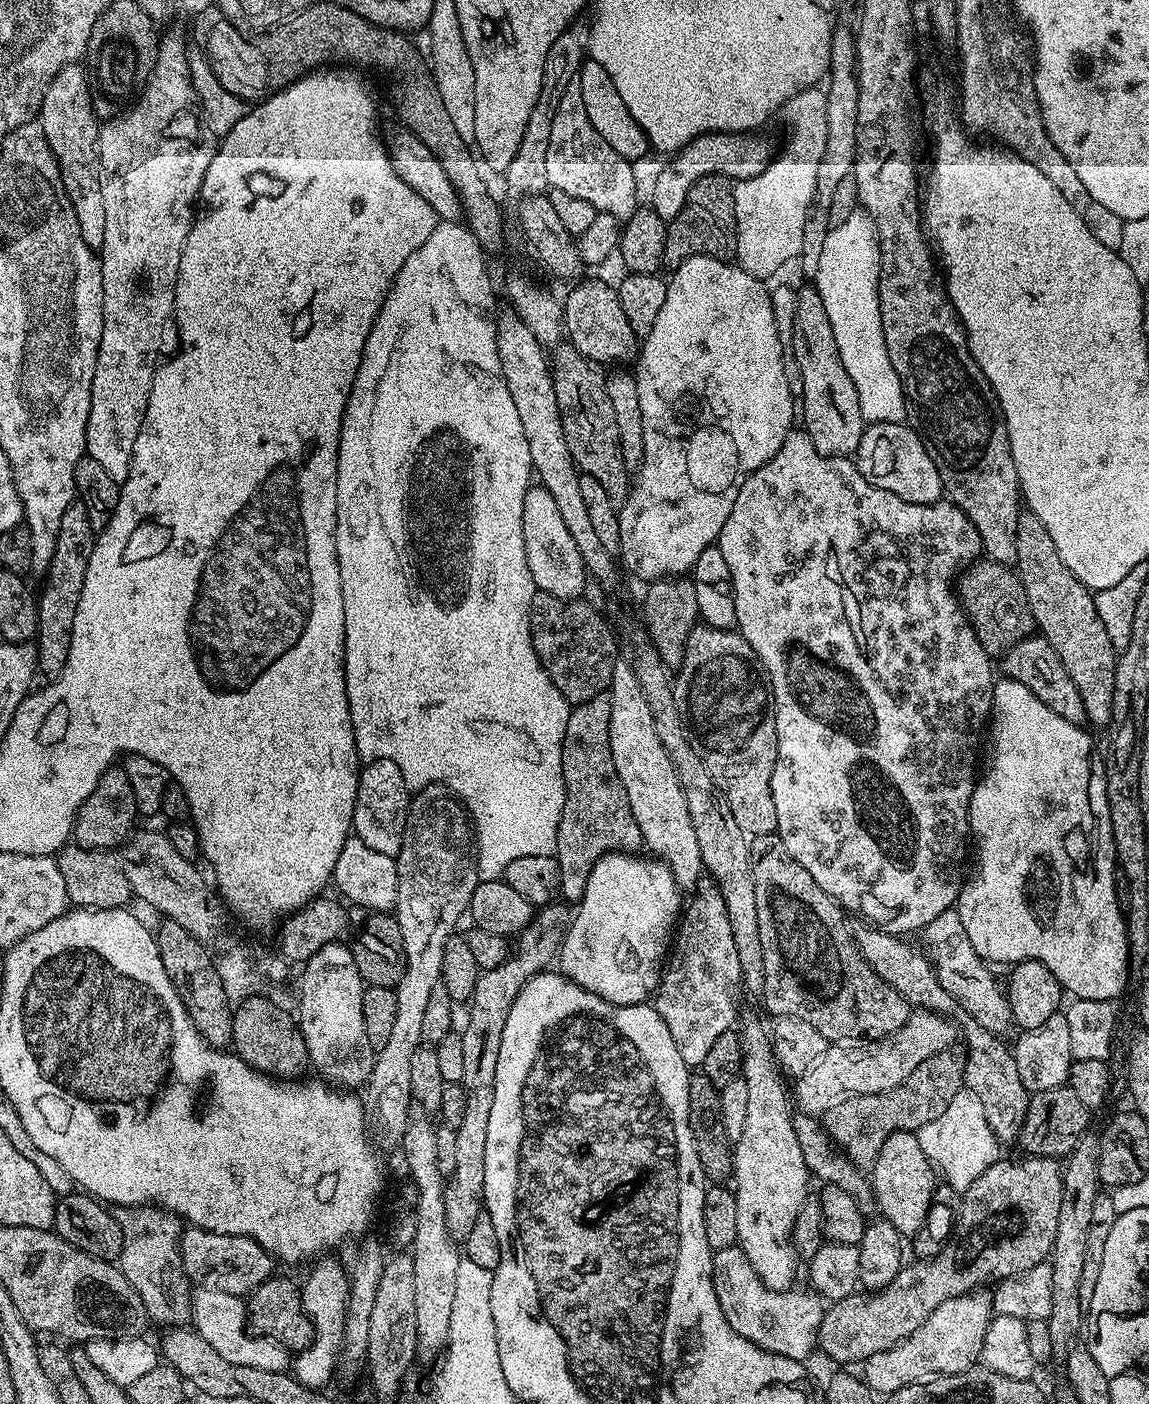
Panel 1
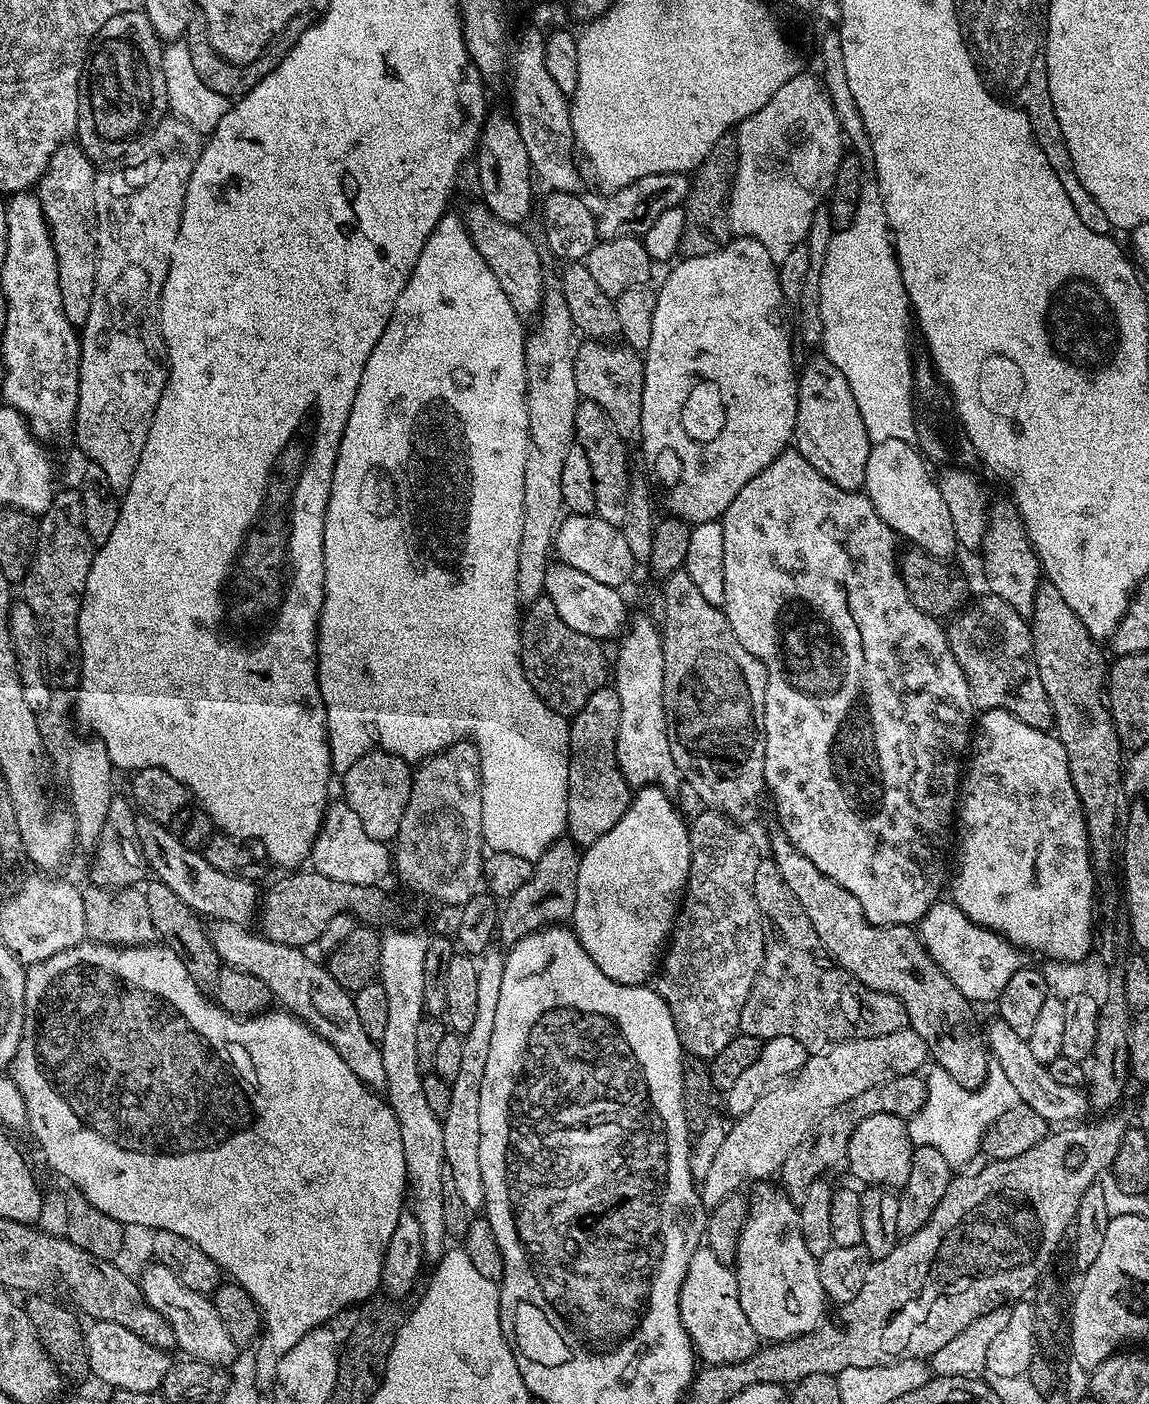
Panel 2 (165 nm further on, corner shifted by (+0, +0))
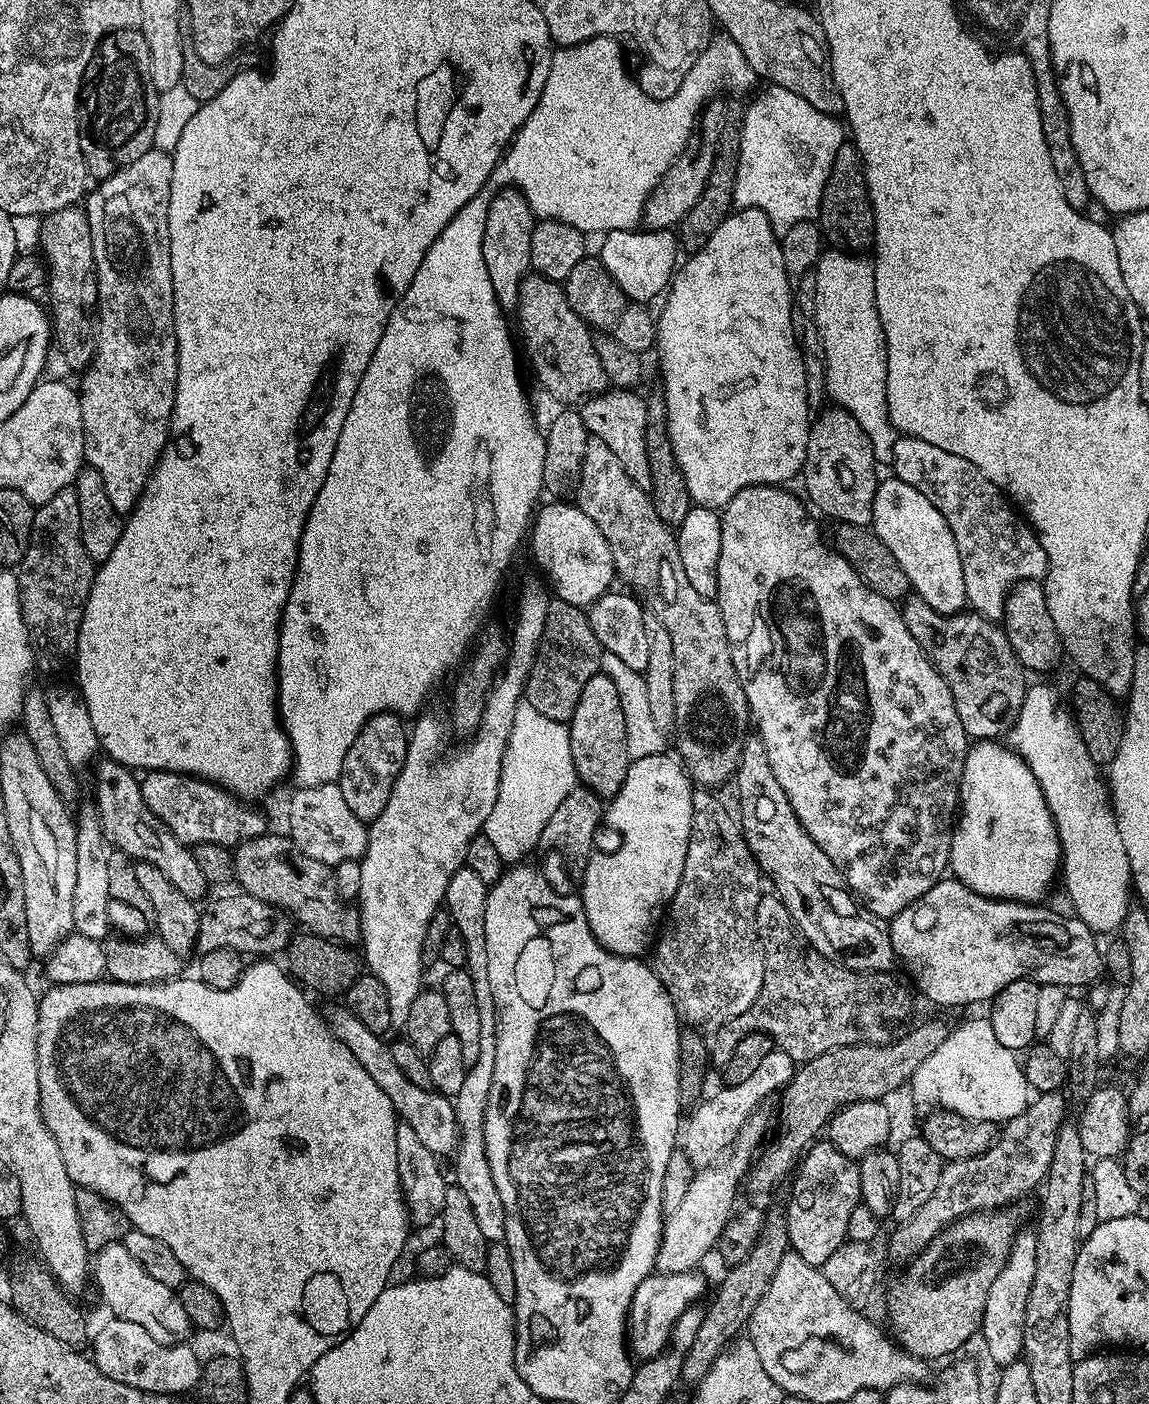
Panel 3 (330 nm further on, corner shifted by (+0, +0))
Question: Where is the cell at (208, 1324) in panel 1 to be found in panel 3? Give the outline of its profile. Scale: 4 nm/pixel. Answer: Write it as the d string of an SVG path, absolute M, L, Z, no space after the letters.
M123 1242L102 1246L102 1250L95 1253L94 1263L90 1268L91 1275L96 1280L96 1288L104 1299L113 1317L126 1322L138 1322L150 1338L163 1344L178 1344L189 1339L190 1325L186 1318L186 1310L182 1310L182 1302L177 1289L162 1286L146 1270L142 1270L140 1263L130 1258Z

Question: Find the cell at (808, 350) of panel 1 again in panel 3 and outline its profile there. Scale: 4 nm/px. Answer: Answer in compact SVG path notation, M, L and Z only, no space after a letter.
M839 406L825 407L816 417L811 421L808 429L806 458L802 473L802 481L804 480L804 488L808 491L807 499L811 507L815 511L817 508L818 511L833 516L833 521L841 524L871 525L874 494L878 483L878 475L876 476L878 461L870 446L870 438L866 438L866 430L862 430L862 426L854 422L854 416Z

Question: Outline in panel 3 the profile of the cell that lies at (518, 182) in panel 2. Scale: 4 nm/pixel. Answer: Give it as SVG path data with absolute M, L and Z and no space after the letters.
M508 186L493 195L486 218L486 234L482 234L482 258L486 262L486 274L490 274L490 286L494 286L494 294L505 310L515 309L520 302L520 287L532 267L531 234L537 223L538 218L523 192Z

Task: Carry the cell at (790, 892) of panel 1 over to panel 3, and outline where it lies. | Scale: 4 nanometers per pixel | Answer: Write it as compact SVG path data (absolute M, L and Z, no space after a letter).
M775 894L761 895L758 910L754 914L754 926L764 955L762 990L758 990L758 998L754 998L746 1014L726 1022L714 1033L710 1056L715 1063L717 1060L717 1065L724 1065L730 1054L734 1054L734 1046L738 1046L738 1042L742 1042L742 1038L746 1038L746 1034L751 1032L766 1034L772 1039L775 1047L790 1054L790 1058L797 1062L818 1058L827 1051L851 1044L891 1044L908 1032L914 1020L912 996L908 993L906 985L899 984L892 977L891 971L851 972L849 968L818 954L818 950L810 947L807 940L797 932L790 910L786 910L780 897Z

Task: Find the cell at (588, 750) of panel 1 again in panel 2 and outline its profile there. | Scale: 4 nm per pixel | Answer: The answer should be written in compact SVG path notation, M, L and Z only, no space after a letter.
M605 686L594 690L590 698L586 698L586 706L577 716L571 717L568 726L568 826L567 839L577 846L593 844L606 830L610 830L626 814L632 804L633 789L628 787L628 779L618 767L618 754L616 753L616 735L618 722L622 718L622 702L618 702L615 687Z

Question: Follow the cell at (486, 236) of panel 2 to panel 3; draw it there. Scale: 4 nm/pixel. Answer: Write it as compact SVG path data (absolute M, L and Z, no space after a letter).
M537 274L525 276L520 287L520 302L514 309L514 315L520 319L520 332L524 335L524 344L528 347L528 356L532 359L532 368L536 371L537 382L554 399L561 400L564 403L561 405L575 405L572 404L575 400L583 402L609 387L606 374L602 370L602 362L598 362L596 342L590 331L590 325L581 316L574 314L563 287L557 281Z

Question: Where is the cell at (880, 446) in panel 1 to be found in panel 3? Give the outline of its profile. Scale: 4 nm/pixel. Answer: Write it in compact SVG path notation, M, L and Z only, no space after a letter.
M895 478L881 479L876 485L870 528L886 546L886 550L894 554L898 566L902 566L902 574L906 574L909 589L915 595L921 596L926 606L930 606L942 616L950 616L967 605L966 582L962 582L962 558L958 554L958 542L954 542L954 534L950 526L946 526L946 518L942 518L934 502L930 502L930 498L922 494L922 490L914 490L910 482Z

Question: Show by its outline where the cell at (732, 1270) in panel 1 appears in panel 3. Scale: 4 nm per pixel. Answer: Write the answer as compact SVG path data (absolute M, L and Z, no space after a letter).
M700 1270L691 1272L666 1272L647 1276L634 1290L632 1306L628 1310L630 1325L630 1348L641 1361L651 1360L669 1347L672 1338L672 1327L688 1308L704 1292L704 1276Z

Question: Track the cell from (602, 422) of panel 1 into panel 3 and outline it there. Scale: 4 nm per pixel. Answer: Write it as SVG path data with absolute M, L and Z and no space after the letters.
M589 435L588 441L586 442L586 454L582 458L582 474L580 475L580 484L574 493L574 503L576 507L582 510L582 514L586 514L586 518L590 518L590 522L594 522L594 526L598 526L598 530L602 530L602 534L608 543L610 554L614 558L617 577L619 577L621 581L624 579L625 582L629 584L627 587L639 597L643 607L647 609L651 615L656 616L658 622L662 622L662 626L666 626L666 631L670 634L670 642L674 646L674 714L676 715L674 732L675 736L677 735L677 750L675 749L675 751L678 753L679 759L682 761L689 777L691 777L697 785L712 786L708 784L724 784L727 780L729 783L729 781L735 777L736 767L740 761L740 745L742 743L742 737L745 735L745 733L743 734L744 727L746 727L747 724L749 727L750 724L750 713L748 710L748 699L742 690L740 679L736 673L736 667L732 661L732 644L726 638L726 626L722 622L720 607L718 607L713 597L698 594L698 590L694 590L694 586L690 586L690 581L687 580L686 573L682 570L682 554L678 554L676 532L673 531L669 525L665 524L662 518L658 518L658 513L654 511L654 506L652 505L651 495L630 480L629 475L626 474L621 463L618 462L617 455L596 436Z

